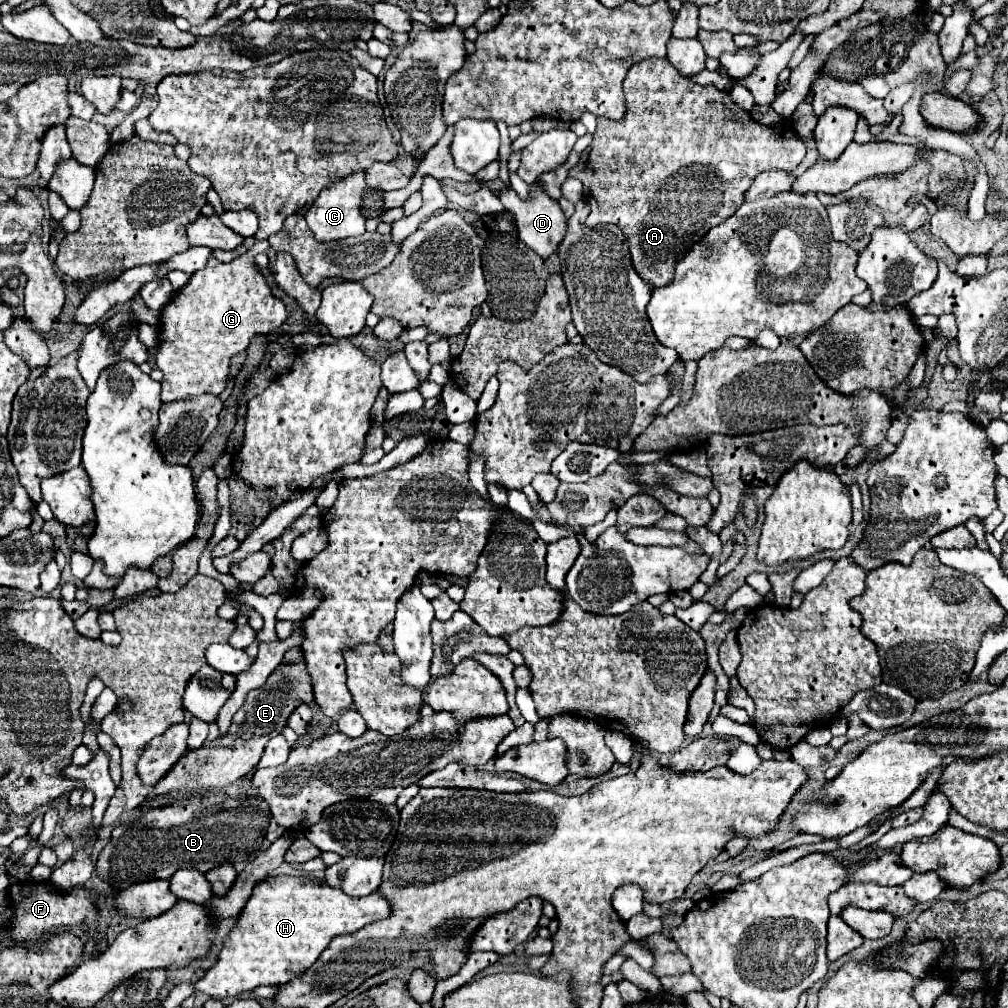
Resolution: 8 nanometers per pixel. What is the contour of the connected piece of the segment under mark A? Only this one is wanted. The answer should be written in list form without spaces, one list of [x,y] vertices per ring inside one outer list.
[[[652,56],[652,58],[646,58],[638,64],[634,64],[630,70],[628,70],[628,76],[624,80],[624,94],[626,94],[626,118],[622,118],[622,122],[614,122],[610,118],[598,118],[598,128],[594,132],[594,138],[590,142],[590,146],[582,152],[580,156],[580,162],[568,172],[572,178],[578,178],[582,184],[584,184],[584,200],[588,202],[588,206],[592,208],[586,224],[590,228],[594,228],[596,224],[616,224],[624,236],[626,236],[626,242],[630,246],[630,254],[632,254],[632,264],[634,264],[634,270],[638,272],[638,276],[650,286],[650,290],[656,290],[656,288],[662,288],[666,286],[666,282],[670,282],[674,278],[674,266],[676,262],[680,262],[684,258],[684,254],[688,254],[688,250],[698,242],[702,240],[702,236],[722,224],[726,218],[730,218],[744,202],[744,192],[750,188],[752,180],[764,172],[764,170],[794,170],[802,160],[804,160],[804,154],[806,154],[806,146],[802,140],[796,138],[796,132],[790,128],[790,124],[782,124],[782,126],[776,126],[776,128],[768,128],[768,126],[762,126],[758,124],[746,110],[738,110],[736,104],[732,102],[730,94],[726,92],[720,92],[718,88],[714,86],[700,86],[696,82],[690,82],[688,78],[682,78],[674,66],[670,66],[670,62],[666,58],[658,58],[658,56]]]

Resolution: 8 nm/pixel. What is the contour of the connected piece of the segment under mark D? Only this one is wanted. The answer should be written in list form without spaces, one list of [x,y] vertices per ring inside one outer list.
[[[534,188],[534,200],[530,200],[530,202],[522,202],[514,190],[500,190],[500,200],[502,200],[505,211],[514,214],[516,226],[520,232],[520,240],[528,248],[532,248],[536,254],[540,254],[542,258],[550,258],[566,236],[568,218],[564,216],[560,204],[556,200],[552,200],[544,190],[538,190],[538,188]]]

